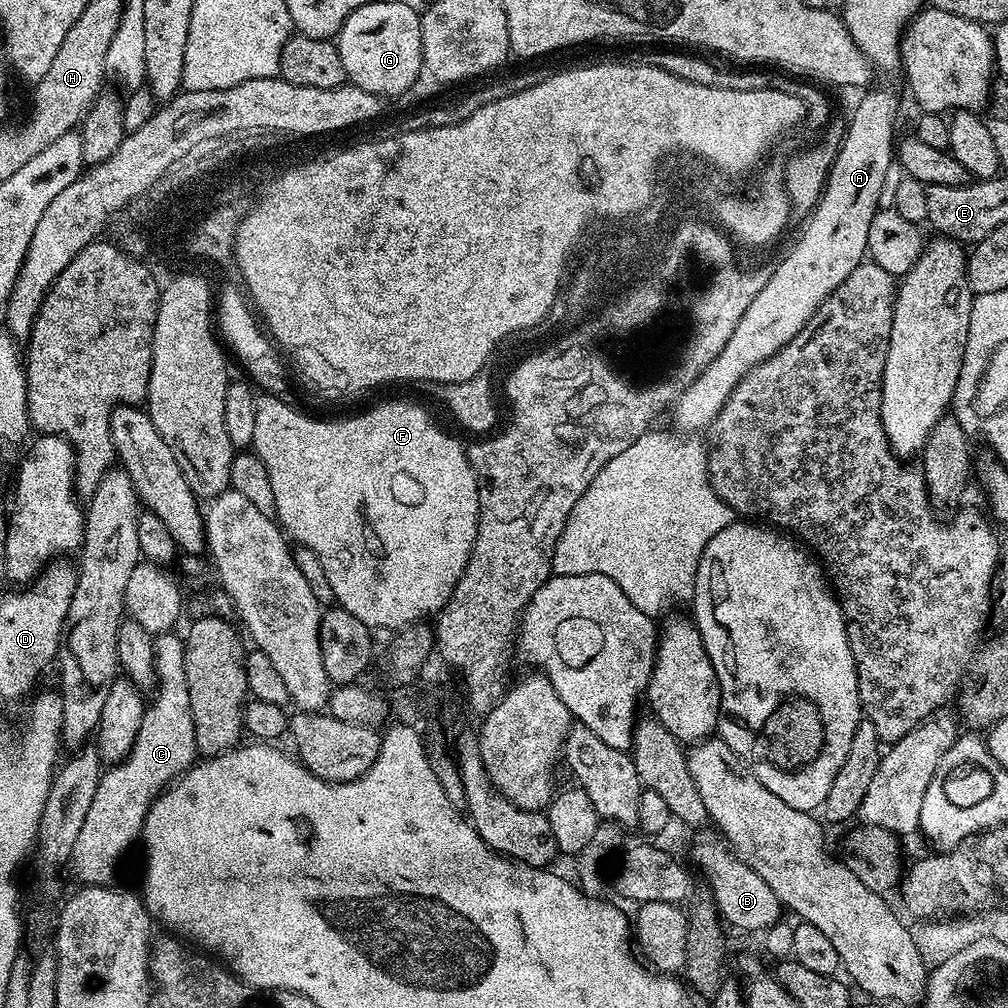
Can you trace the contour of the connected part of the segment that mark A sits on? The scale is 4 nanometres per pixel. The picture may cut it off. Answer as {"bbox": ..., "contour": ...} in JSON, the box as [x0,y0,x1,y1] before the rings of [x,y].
{"bbox":[674,90,896,434],"contour":[[[868,90],[856,104],[852,116],[847,121],[844,139],[840,144],[840,151],[832,162],[824,182],[823,192],[816,203],[815,208],[803,221],[804,229],[796,240],[796,245],[780,260],[780,265],[773,270],[765,279],[762,290],[746,306],[738,326],[734,326],[734,334],[730,334],[730,342],[722,346],[722,350],[710,362],[710,366],[695,382],[684,391],[674,405],[676,411],[676,424],[681,428],[681,433],[696,434],[699,428],[707,429],[716,421],[716,415],[722,410],[726,398],[738,386],[741,378],[754,366],[761,364],[766,358],[770,358],[782,346],[786,346],[799,332],[810,322],[810,318],[826,302],[826,298],[846,278],[850,278],[852,271],[860,264],[865,263],[868,251],[868,239],[870,238],[870,222],[874,222],[874,214],[880,208],[878,194],[882,194],[882,182],[894,168],[894,143],[896,136],[896,96],[892,92],[872,92]]]}

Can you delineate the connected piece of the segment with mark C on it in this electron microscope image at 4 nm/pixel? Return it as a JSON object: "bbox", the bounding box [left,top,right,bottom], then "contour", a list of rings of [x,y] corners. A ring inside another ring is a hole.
{"bbox":[70,631,198,886],"contour":[[[175,631],[159,633],[154,639],[154,650],[156,651],[156,683],[154,693],[156,697],[151,697],[150,703],[145,707],[144,717],[142,718],[142,727],[138,730],[138,738],[134,738],[134,746],[130,750],[128,757],[121,764],[113,764],[101,775],[98,782],[98,790],[94,790],[94,802],[90,802],[90,811],[86,814],[86,822],[82,822],[82,831],[78,833],[78,842],[74,842],[70,868],[76,871],[76,876],[85,885],[91,886],[97,882],[103,881],[103,876],[108,876],[124,860],[124,855],[132,848],[132,843],[141,839],[144,830],[144,819],[148,817],[148,812],[152,808],[152,801],[168,787],[169,784],[180,779],[193,764],[197,763],[198,753],[196,751],[196,735],[194,734],[194,714],[190,714],[190,690],[186,686],[186,654],[184,653],[185,637],[176,636]]]}

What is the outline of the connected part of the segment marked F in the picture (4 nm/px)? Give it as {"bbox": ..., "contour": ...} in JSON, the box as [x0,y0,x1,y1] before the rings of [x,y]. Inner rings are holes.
{"bbox":[252,394,480,630],"contour":[[[262,394],[257,397],[257,425],[254,426],[252,448],[258,458],[266,462],[266,471],[273,484],[275,519],[293,541],[297,540],[295,543],[299,547],[314,550],[318,562],[322,562],[322,570],[326,570],[326,578],[330,581],[330,590],[334,590],[336,604],[354,614],[354,618],[358,618],[358,622],[362,622],[370,630],[399,630],[428,618],[424,616],[431,617],[439,613],[447,604],[458,578],[462,578],[466,570],[466,562],[472,556],[472,547],[478,534],[480,482],[475,470],[470,466],[465,445],[460,445],[450,433],[443,432],[428,417],[426,409],[419,408],[416,404],[407,404],[404,400],[396,400],[393,404],[380,404],[358,416],[342,420],[320,420],[304,414],[278,397],[276,394]]]}

